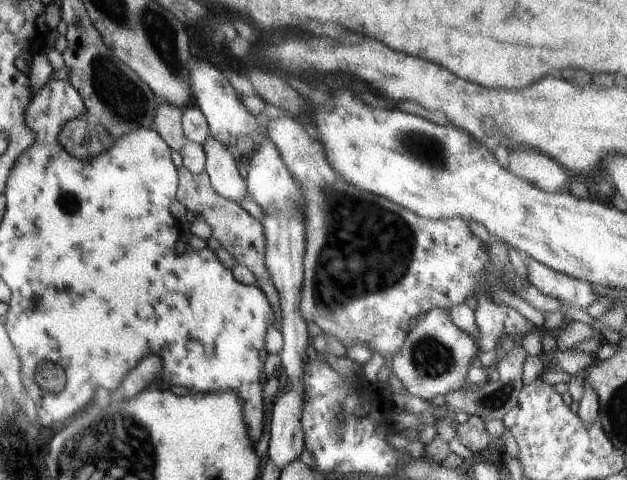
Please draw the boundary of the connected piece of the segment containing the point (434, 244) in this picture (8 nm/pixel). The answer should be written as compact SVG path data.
M293 116L267 118L263 128L264 133L278 148L278 153L291 176L304 192L302 211L306 230L306 253L299 312L306 323L317 324L325 335L336 338L346 347L363 344L371 352L377 352L389 361L403 348L413 322L426 312L436 308L448 311L451 307L463 304L469 296L475 297L481 292L487 295L490 301L493 300L493 290L487 283L489 272L505 290L512 292L513 288L525 288L529 282L545 293L545 296L553 297L561 304L577 305L586 309L598 299L591 283L561 274L529 255L523 255L527 266L526 279L517 276L510 260L506 262L502 275L496 264L493 264L487 246L469 229L464 218L428 219L389 200L381 200L374 194L367 194L355 188L329 166L321 143Z

